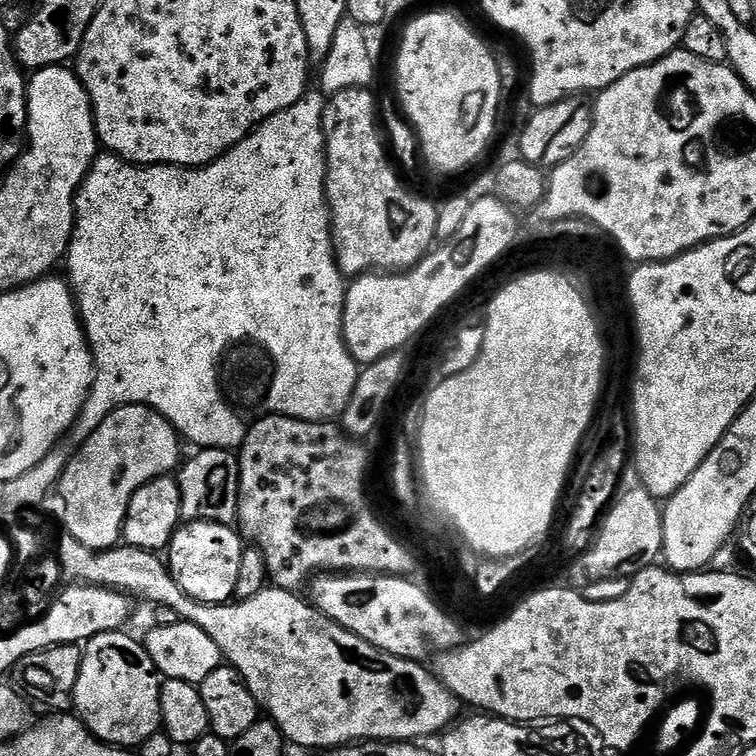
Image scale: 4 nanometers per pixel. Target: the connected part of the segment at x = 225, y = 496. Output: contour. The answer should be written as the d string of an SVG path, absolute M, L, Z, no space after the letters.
M205 448L183 461L178 472L182 494L181 521L214 522L229 526L237 523L238 498L240 497L240 457L226 448Z

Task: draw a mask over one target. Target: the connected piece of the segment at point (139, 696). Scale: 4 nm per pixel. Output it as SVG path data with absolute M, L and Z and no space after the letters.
M124 630L103 632L83 645L84 657L72 702L75 715L97 740L114 748L136 750L146 738L161 731L162 680L143 643L126 633Z

